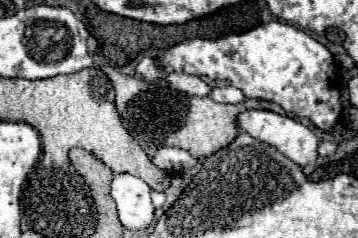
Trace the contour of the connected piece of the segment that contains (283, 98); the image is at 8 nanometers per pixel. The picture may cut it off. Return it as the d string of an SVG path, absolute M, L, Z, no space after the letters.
M271 21L241 35L183 41L157 57L157 63L163 65L165 71L185 71L213 81L229 81L241 89L247 99L273 101L289 115L309 119L321 131L329 131L341 117L337 65L331 51L289 23Z

